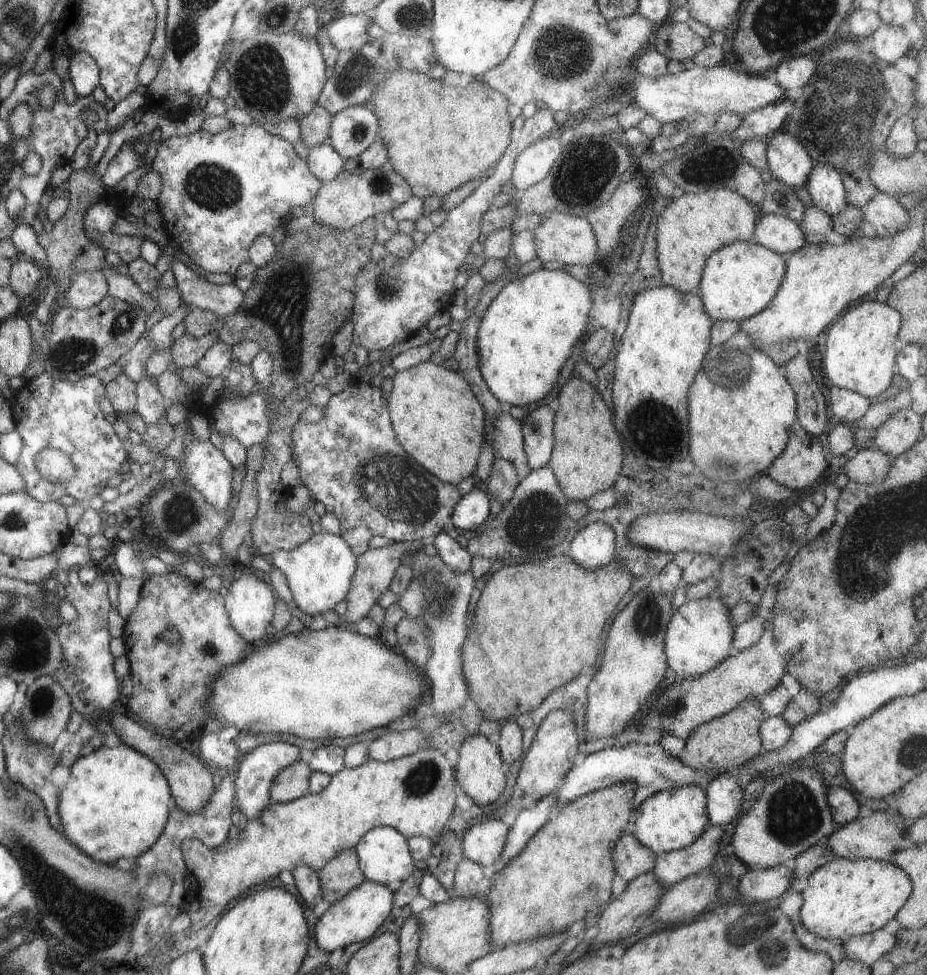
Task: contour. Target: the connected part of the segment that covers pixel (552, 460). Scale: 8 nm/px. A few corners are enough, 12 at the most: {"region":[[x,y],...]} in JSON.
{"region":[[596,388],[557,394],[546,465],[565,500],[612,487],[621,442]]}

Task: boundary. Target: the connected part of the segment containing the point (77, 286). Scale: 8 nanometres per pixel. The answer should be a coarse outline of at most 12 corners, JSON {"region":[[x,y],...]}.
{"region":[[103,275],[74,276],[61,304],[86,309],[107,295]]}

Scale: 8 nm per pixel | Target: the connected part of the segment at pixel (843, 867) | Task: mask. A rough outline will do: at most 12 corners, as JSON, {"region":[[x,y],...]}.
{"region":[[834,858],[800,892],[807,932],[881,929],[911,892],[890,861]]}

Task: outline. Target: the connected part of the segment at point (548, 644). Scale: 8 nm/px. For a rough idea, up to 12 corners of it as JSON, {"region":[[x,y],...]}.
{"region":[[615,562],[501,566],[460,646],[468,697],[512,720],[595,664]]}

